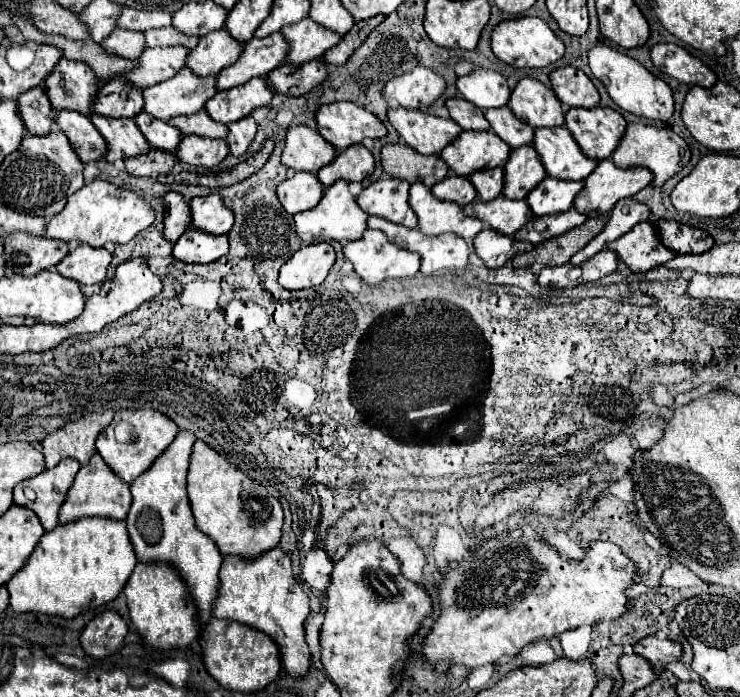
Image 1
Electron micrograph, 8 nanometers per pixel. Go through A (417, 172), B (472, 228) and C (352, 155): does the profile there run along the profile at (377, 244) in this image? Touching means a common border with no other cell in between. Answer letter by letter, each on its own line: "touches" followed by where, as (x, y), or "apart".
A: apart
B: apart
C: apart

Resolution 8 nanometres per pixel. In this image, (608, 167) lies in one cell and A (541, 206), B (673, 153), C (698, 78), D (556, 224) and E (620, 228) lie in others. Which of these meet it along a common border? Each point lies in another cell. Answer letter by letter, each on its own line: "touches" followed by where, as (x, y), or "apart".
A: touches (578, 193)
B: touches (634, 167)
C: apart
D: touches (580, 212)
E: touches (618, 201)

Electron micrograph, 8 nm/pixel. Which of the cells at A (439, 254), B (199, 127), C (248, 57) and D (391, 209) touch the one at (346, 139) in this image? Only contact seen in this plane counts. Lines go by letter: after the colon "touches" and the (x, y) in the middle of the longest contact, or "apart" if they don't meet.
A: apart
B: apart
C: apart
D: apart

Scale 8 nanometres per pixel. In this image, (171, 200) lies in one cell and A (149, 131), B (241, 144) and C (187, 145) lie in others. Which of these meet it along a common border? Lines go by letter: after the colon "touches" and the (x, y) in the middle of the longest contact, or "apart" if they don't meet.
A: apart
B: apart
C: apart

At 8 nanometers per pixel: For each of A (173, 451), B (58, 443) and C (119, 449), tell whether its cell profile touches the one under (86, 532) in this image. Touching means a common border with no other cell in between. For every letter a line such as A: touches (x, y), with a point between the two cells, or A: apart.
A: touches (131, 540)
B: apart
C: apart

